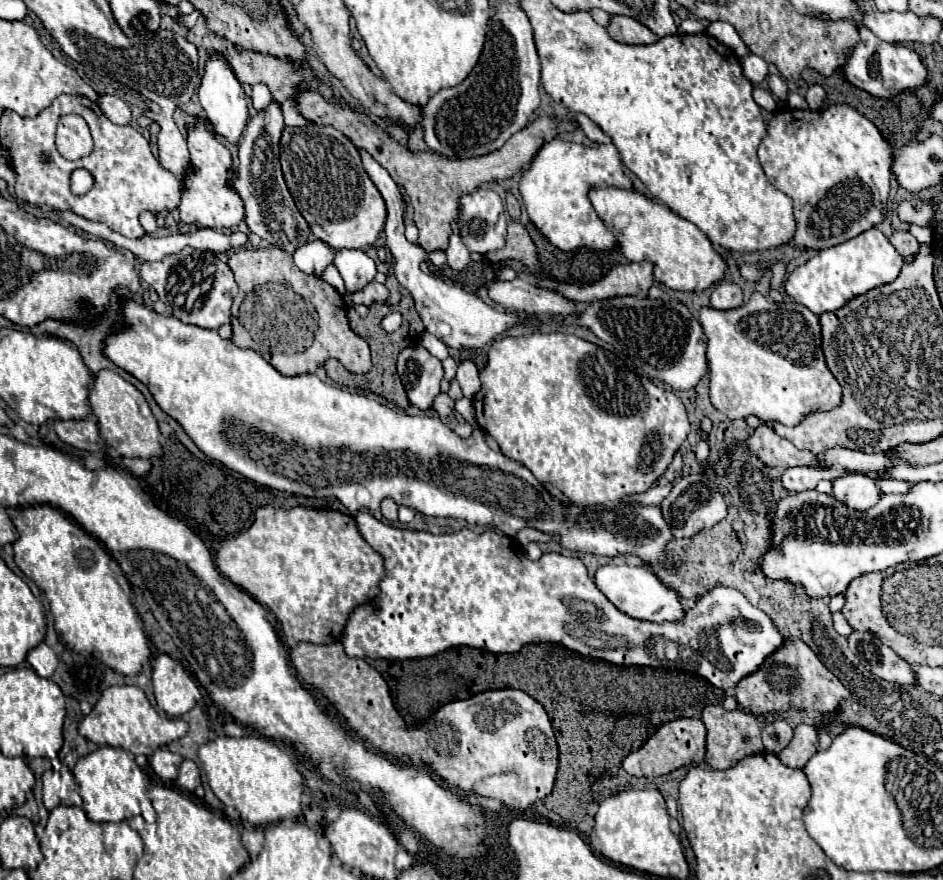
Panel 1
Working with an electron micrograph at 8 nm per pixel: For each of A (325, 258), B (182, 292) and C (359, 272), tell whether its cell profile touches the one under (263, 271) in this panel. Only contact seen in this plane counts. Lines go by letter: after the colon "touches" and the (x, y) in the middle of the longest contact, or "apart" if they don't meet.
A: touches (302, 269)
B: touches (237, 290)
C: touches (344, 301)

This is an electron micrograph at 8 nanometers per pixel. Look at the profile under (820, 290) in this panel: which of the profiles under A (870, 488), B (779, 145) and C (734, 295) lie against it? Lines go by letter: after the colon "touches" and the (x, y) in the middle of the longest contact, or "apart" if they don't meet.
A: apart
B: touches (847, 239)
C: apart

